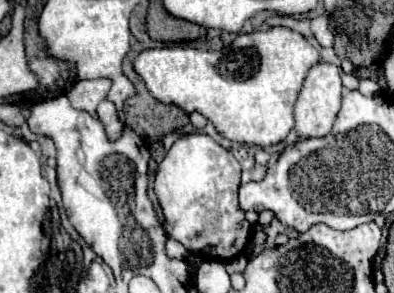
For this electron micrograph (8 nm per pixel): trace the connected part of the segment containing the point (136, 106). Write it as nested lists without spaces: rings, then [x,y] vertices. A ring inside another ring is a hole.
[[[132,49],[126,55],[124,63],[122,63],[124,75],[136,87],[136,95],[130,97],[124,103],[124,109],[126,109],[126,125],[130,129],[134,129],[140,137],[144,137],[148,141],[158,141],[164,135],[176,131],[178,127],[184,127],[188,123],[188,115],[182,109],[178,109],[176,105],[162,105],[162,103],[158,103],[146,91],[144,81],[132,69],[132,61],[134,61],[134,57],[140,51],[142,49]]]

